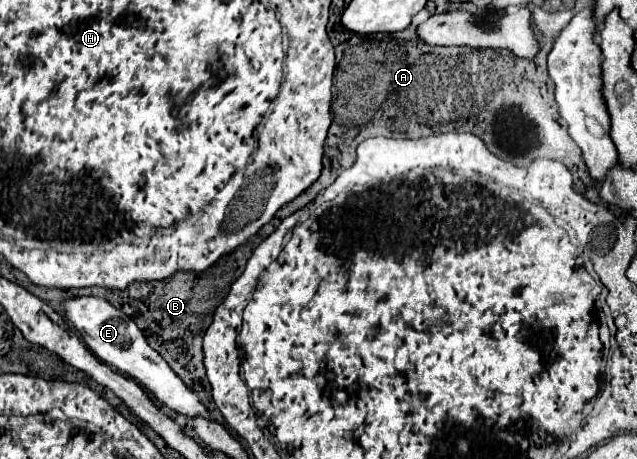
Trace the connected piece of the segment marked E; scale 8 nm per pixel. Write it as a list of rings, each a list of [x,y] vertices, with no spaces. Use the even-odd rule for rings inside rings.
[[[79,296],[79,298],[69,298],[65,302],[65,316],[69,322],[75,324],[79,336],[83,342],[89,346],[89,350],[107,366],[119,370],[121,374],[131,376],[147,392],[151,392],[163,406],[171,408],[177,414],[183,414],[187,418],[207,418],[211,420],[211,414],[207,406],[199,400],[199,396],[169,368],[169,364],[155,352],[141,330],[135,326],[135,322],[123,314],[121,310],[113,308],[107,300],[95,298],[95,296]]]

